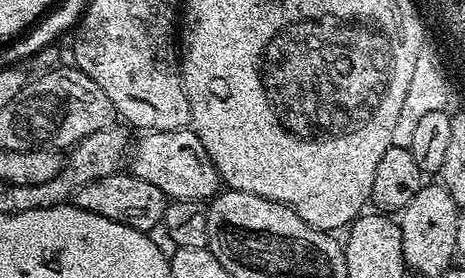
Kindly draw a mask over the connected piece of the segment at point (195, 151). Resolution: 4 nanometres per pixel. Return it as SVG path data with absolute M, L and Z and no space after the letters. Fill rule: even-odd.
M191 128L150 130L141 133L139 137L130 150L130 172L162 188L169 200L207 203L221 193L222 183L218 168L214 168L214 160L210 160L206 148L202 148L202 140Z

